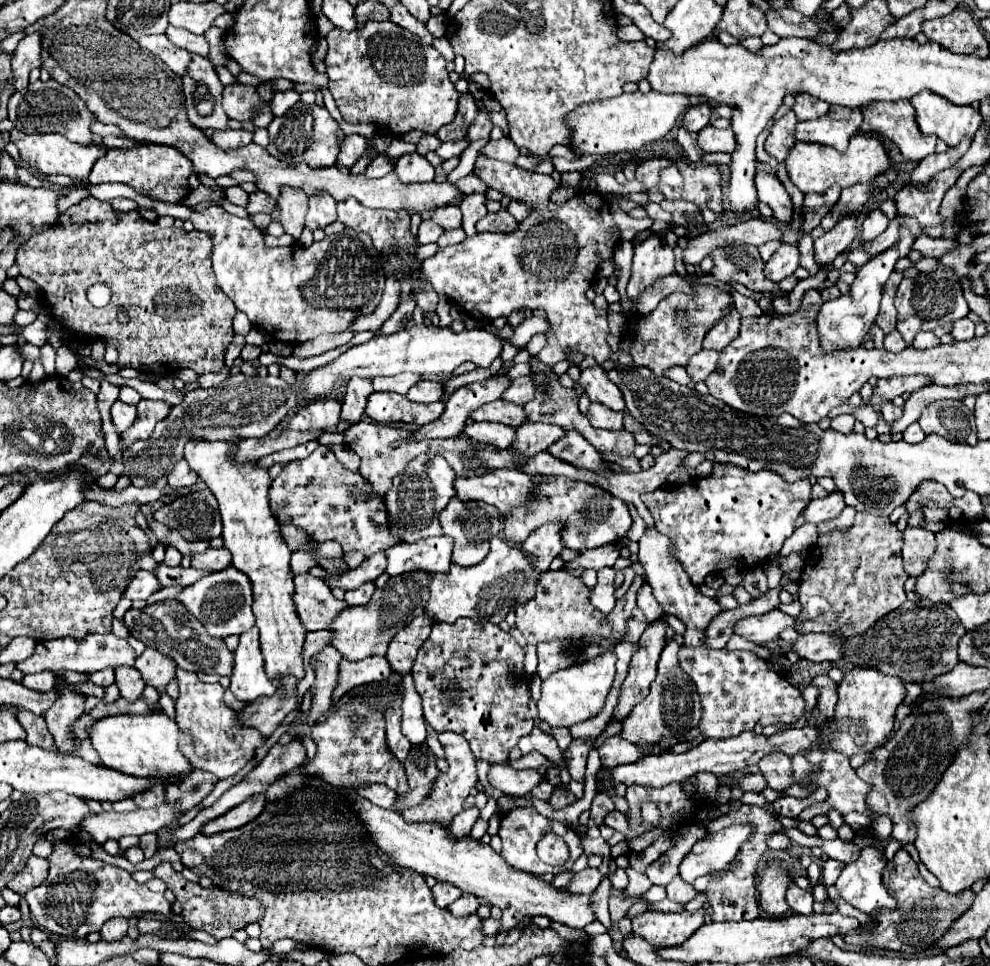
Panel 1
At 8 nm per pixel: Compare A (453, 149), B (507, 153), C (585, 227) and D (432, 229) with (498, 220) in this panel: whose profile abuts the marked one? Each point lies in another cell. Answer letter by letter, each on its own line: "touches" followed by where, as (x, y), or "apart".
A: apart
B: apart
C: touches (500, 233)
D: apart

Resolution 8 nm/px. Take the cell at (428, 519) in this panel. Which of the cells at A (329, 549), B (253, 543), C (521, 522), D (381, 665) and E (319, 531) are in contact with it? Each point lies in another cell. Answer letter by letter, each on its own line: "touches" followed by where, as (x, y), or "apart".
A: apart
B: apart
C: apart
D: apart
E: touches (389, 520)

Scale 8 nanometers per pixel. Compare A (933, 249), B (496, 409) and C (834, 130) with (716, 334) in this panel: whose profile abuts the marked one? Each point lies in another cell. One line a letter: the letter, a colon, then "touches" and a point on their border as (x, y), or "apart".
A: apart
B: apart
C: apart

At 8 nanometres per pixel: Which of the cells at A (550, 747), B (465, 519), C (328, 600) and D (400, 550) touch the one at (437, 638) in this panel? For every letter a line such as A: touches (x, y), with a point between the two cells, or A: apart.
A: touches (521, 737)
B: apart
C: apart
D: apart

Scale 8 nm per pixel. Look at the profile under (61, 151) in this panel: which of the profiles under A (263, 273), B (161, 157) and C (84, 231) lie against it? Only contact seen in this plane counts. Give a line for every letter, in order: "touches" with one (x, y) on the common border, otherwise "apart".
A: touches (66, 175)
B: touches (96, 161)
C: apart

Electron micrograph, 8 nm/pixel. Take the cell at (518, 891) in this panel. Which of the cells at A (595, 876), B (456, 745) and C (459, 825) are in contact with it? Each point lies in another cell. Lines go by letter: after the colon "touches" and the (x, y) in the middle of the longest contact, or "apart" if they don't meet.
A: touches (575, 893)
B: touches (422, 822)
C: touches (451, 837)

